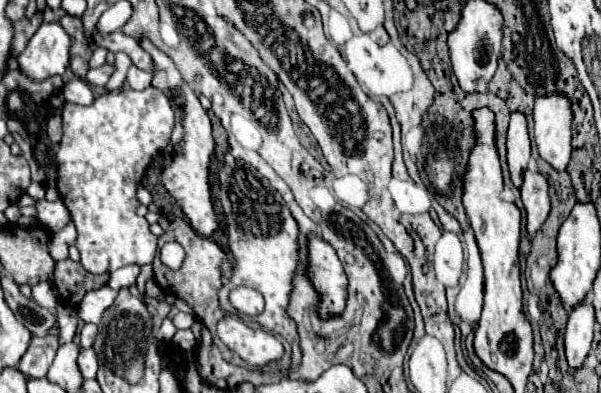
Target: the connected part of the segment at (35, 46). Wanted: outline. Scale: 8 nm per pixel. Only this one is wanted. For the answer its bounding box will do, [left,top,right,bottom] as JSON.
[18,22,70,80]

